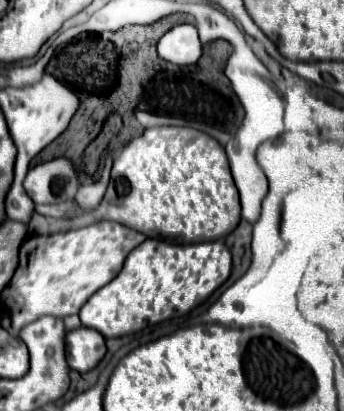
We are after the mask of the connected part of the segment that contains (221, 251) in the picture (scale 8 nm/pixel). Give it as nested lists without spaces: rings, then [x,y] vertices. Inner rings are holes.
[[[146,240],[130,252],[120,274],[100,288],[80,310],[86,328],[98,330],[104,338],[120,338],[142,330],[148,322],[158,324],[172,316],[184,316],[212,296],[230,276],[232,254],[224,240],[198,244],[168,244]]]

